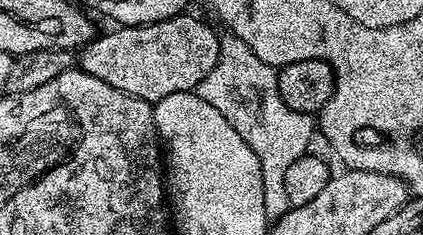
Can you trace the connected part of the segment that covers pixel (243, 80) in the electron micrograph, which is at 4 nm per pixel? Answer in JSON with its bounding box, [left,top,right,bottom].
[194,34,318,218]

